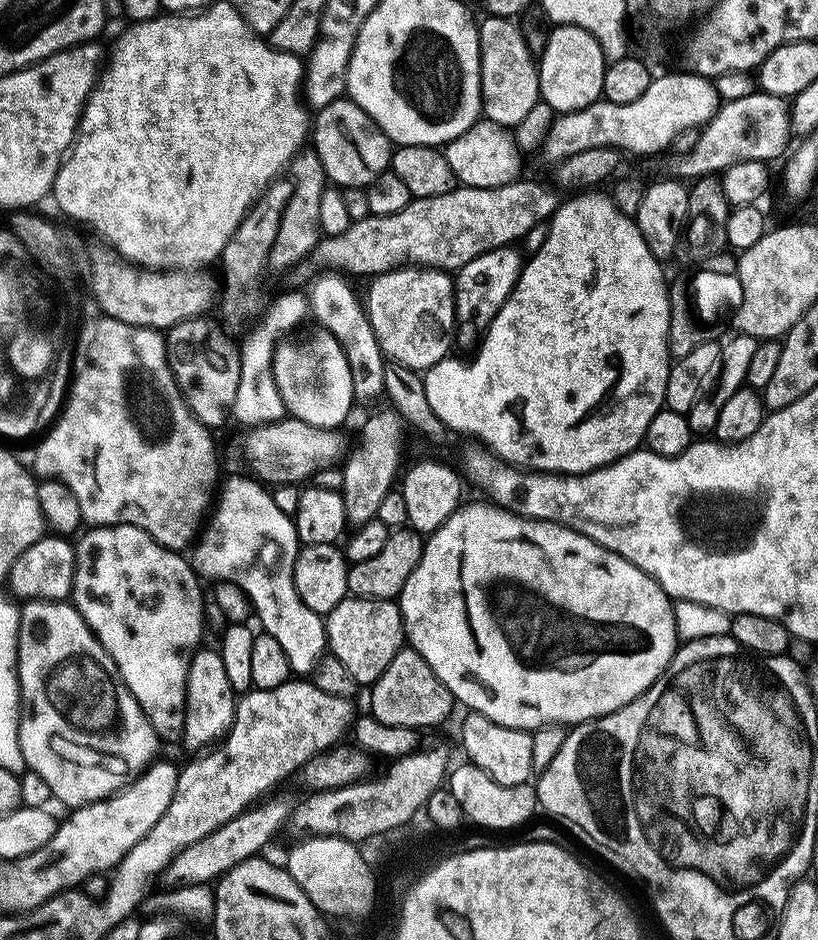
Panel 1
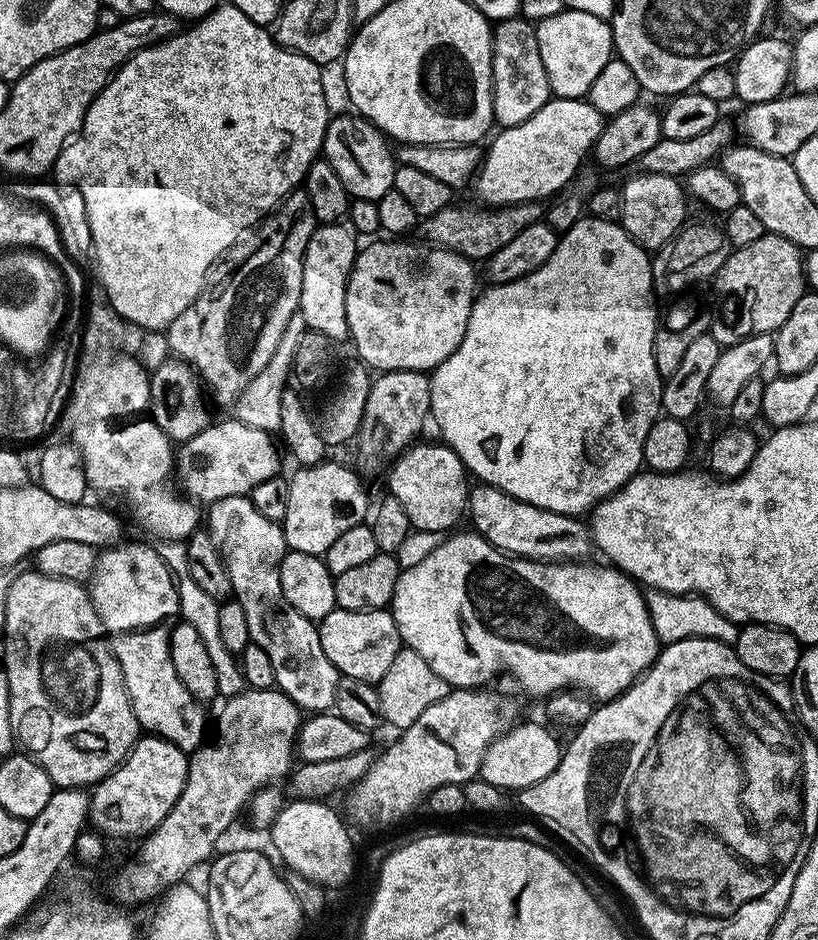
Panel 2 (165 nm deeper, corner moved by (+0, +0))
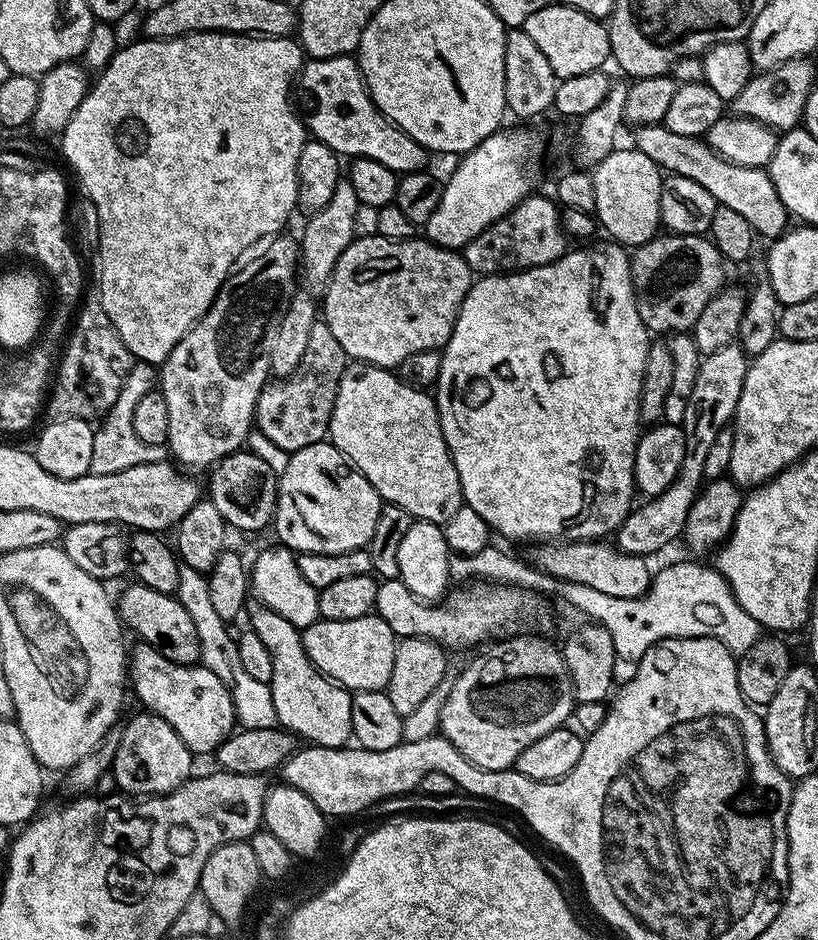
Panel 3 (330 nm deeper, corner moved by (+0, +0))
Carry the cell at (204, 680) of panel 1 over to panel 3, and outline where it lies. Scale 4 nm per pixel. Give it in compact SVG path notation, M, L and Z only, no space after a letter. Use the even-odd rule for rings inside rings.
M132 582L121 594L120 600L118 596L118 611L121 621L129 629L132 627L143 643L152 645L158 650L158 654L162 654L172 664L196 664L199 661L198 630L194 630L194 622L190 619L190 614L186 614L186 606L182 606L175 595Z

